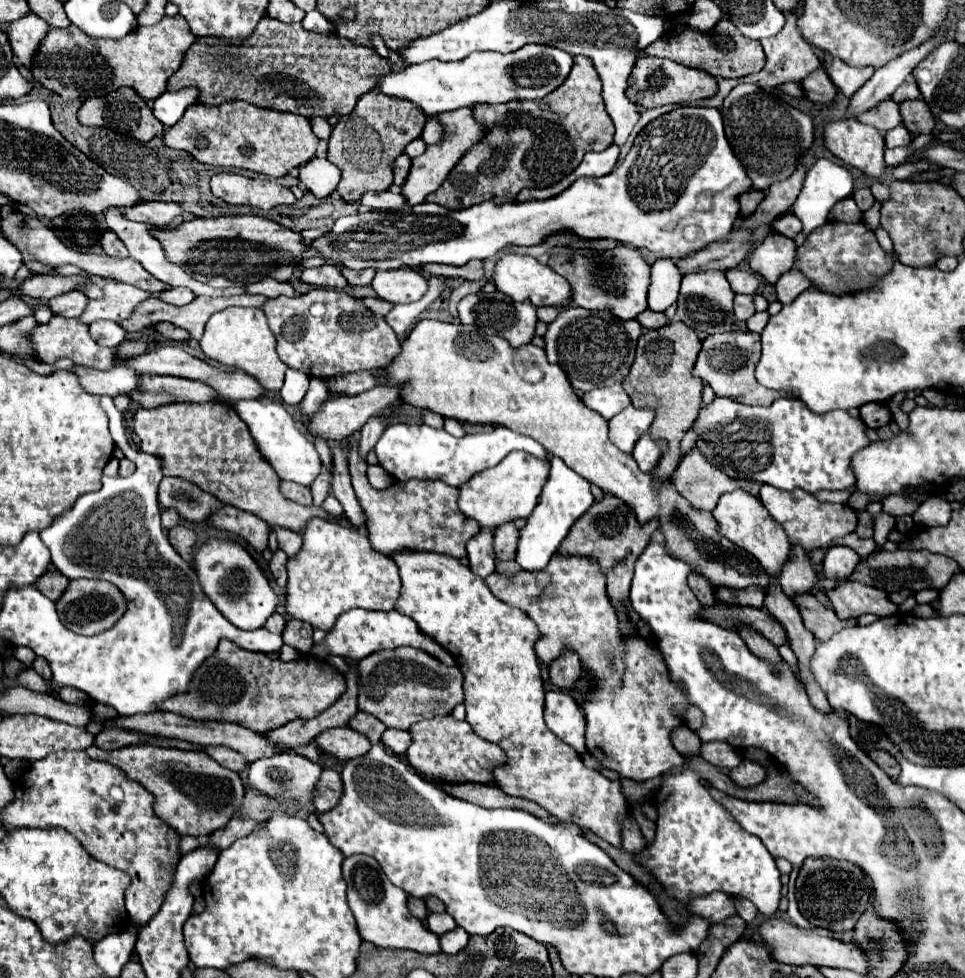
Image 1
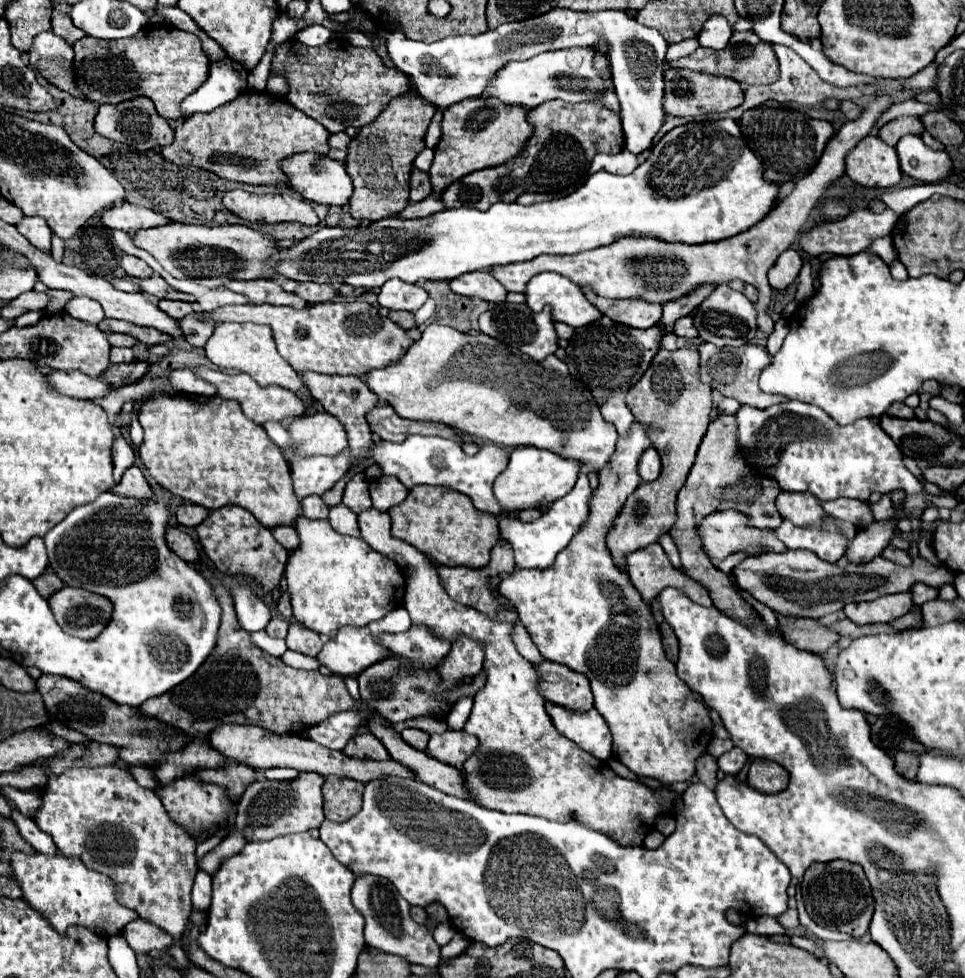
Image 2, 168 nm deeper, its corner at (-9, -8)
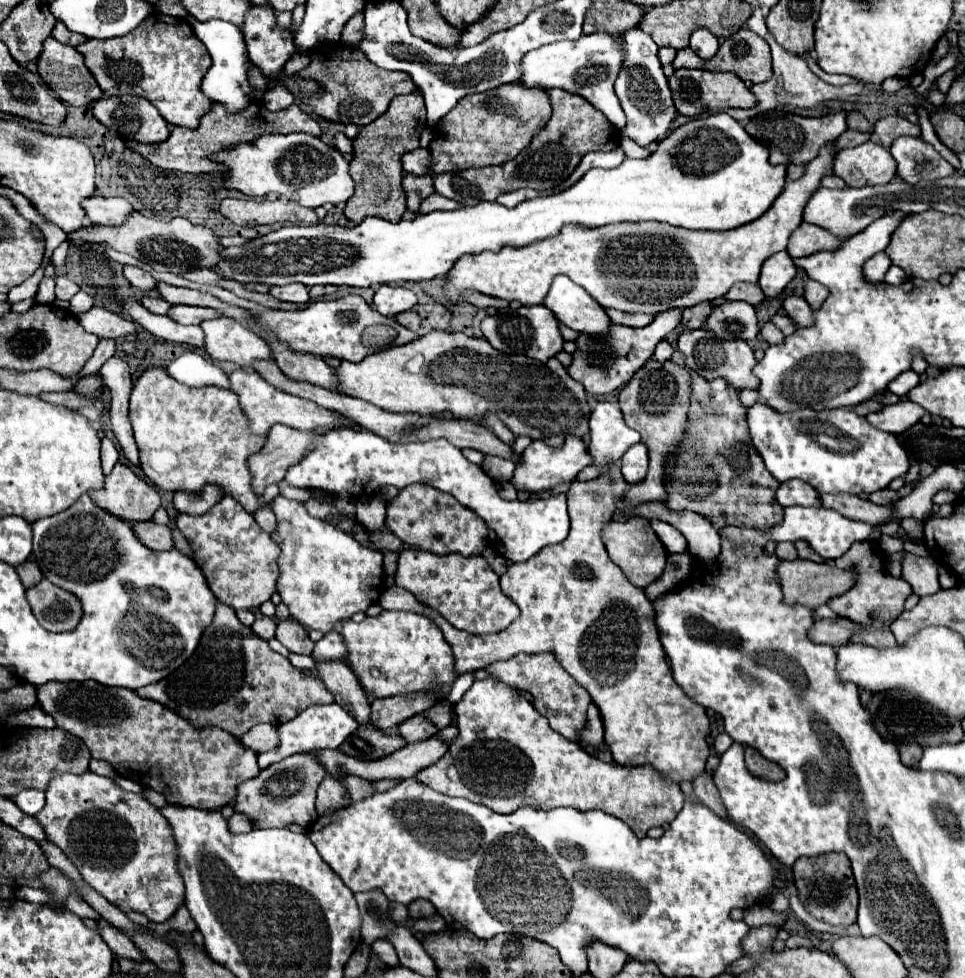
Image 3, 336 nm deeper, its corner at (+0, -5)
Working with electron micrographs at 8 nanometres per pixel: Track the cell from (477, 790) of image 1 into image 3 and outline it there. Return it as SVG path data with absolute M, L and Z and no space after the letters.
M326 660L326 662L316 662L316 670L326 690L334 696L336 704L340 704L350 714L354 712L354 718L360 724L368 724L370 700L366 692L360 688L350 666L340 660Z

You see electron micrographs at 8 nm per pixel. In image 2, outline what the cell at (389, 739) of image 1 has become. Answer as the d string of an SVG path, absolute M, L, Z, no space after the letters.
M403 729L401 731L401 737L407 745L419 749L419 751L425 751L425 745L429 741L429 735L425 731L419 731L419 729Z

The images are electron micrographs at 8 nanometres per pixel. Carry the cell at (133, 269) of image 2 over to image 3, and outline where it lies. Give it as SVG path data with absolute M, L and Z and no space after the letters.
M124 266L124 276L126 276L126 280L128 280L134 288L138 288L138 290L142 290L142 292L154 290L156 284L158 284L148 272L144 272L144 270L140 270L140 268L134 268L134 266Z

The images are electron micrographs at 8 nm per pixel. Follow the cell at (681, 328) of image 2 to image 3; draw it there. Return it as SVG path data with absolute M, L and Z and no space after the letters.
M700 302L692 308L686 308L682 314L682 324L686 328L702 328L702 324L708 320L708 316L712 314L714 304L712 302Z

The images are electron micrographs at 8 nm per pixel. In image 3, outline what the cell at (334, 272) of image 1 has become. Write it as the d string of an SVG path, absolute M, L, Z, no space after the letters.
M286 284L286 286L272 286L270 296L282 302L294 302L294 304L304 304L310 302L310 294L306 286L300 284Z

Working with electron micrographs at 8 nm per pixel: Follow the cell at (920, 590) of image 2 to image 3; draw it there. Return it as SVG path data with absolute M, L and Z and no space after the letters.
M906 554L902 562L902 578L912 586L914 594L918 596L928 596L940 590L938 564L932 558Z

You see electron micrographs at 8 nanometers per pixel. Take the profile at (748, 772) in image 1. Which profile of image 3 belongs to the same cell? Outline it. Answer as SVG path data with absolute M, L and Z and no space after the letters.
M750 746L746 748L746 768L748 768L754 776L766 778L766 780L772 780L772 782L778 782L778 780L784 780L784 778L786 778L786 772L784 772L778 764L766 760L760 752L756 752L756 750L750 748Z

